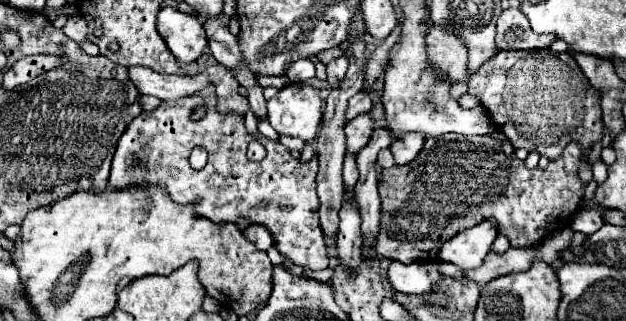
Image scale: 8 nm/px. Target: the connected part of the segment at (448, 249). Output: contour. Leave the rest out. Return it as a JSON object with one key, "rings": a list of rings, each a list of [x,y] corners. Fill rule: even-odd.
{"rings":[[[486,220],[444,242],[438,252],[438,258],[442,262],[456,264],[462,270],[480,268],[480,264],[484,262],[486,254],[492,248],[494,238],[496,238],[496,222]]]}

